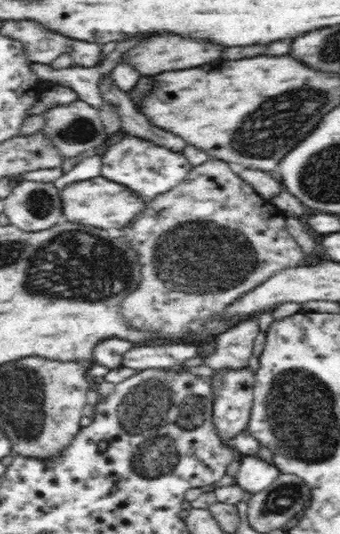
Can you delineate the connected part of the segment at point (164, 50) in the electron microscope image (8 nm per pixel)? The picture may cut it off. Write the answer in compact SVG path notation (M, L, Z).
M164 32L160 36L150 36L142 44L138 44L132 54L128 54L128 62L132 62L142 74L162 74L168 70L184 70L192 66L202 66L202 64L212 64L224 58L226 46L216 44L212 40L200 40L200 38L186 38L180 34L170 34Z

